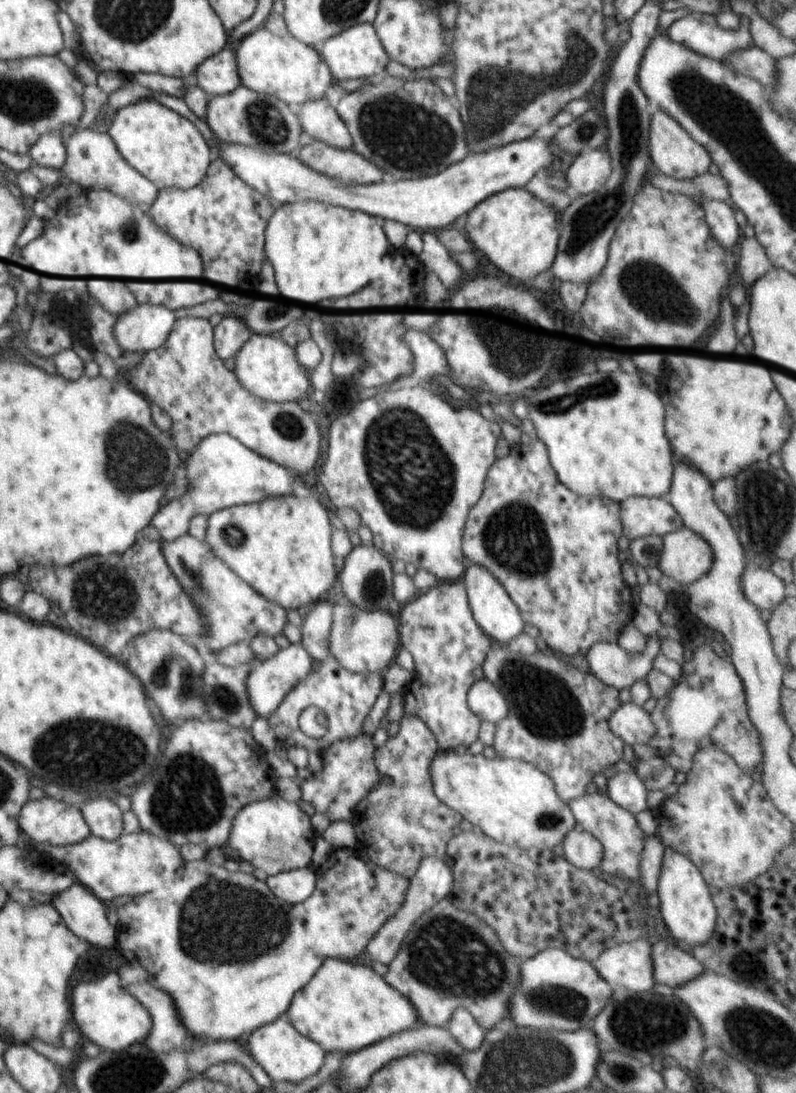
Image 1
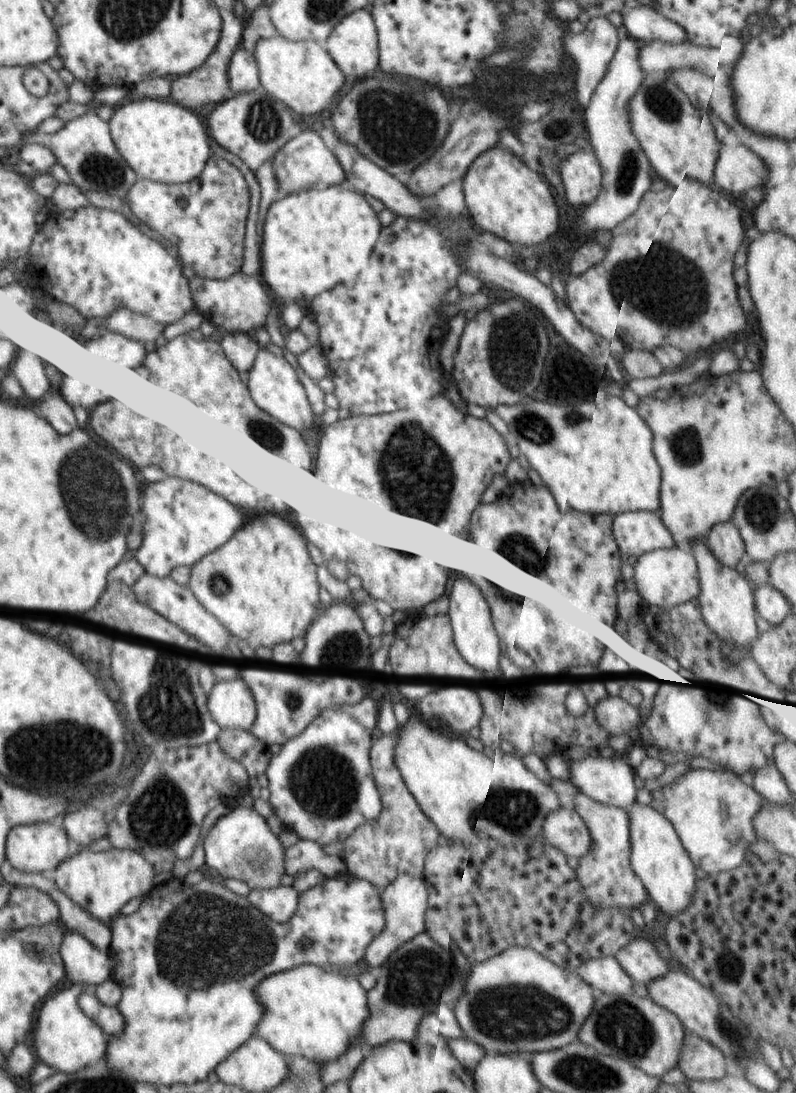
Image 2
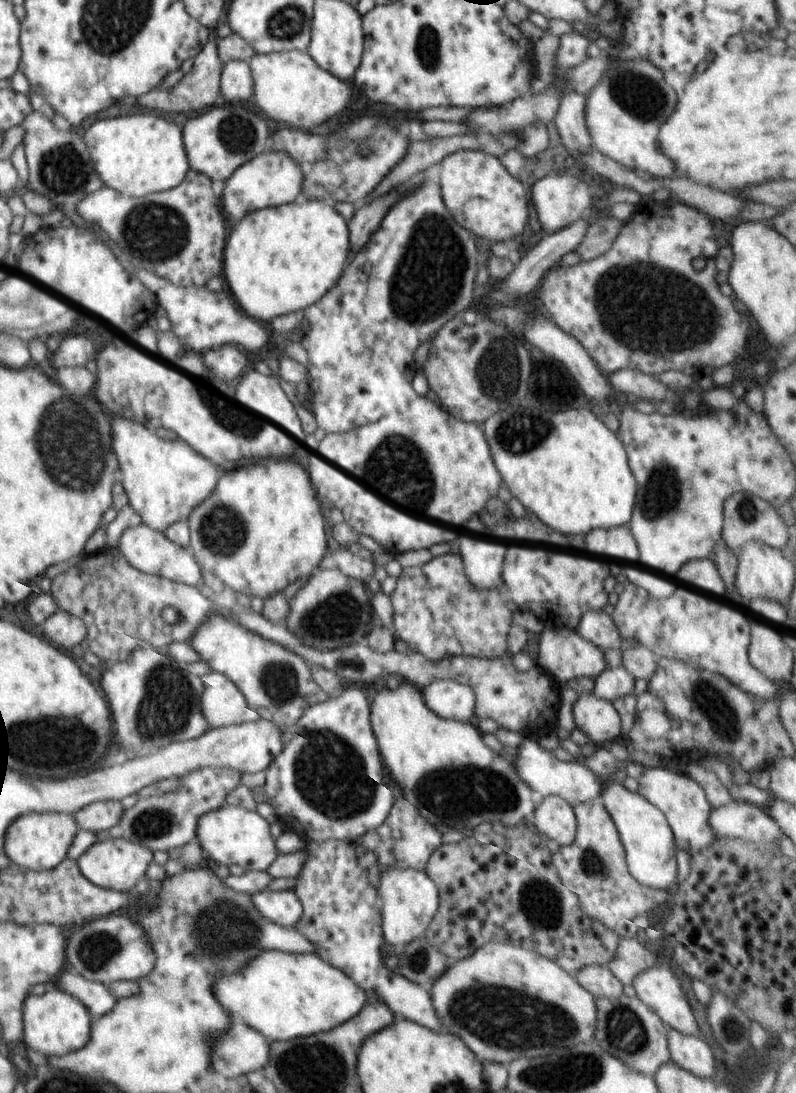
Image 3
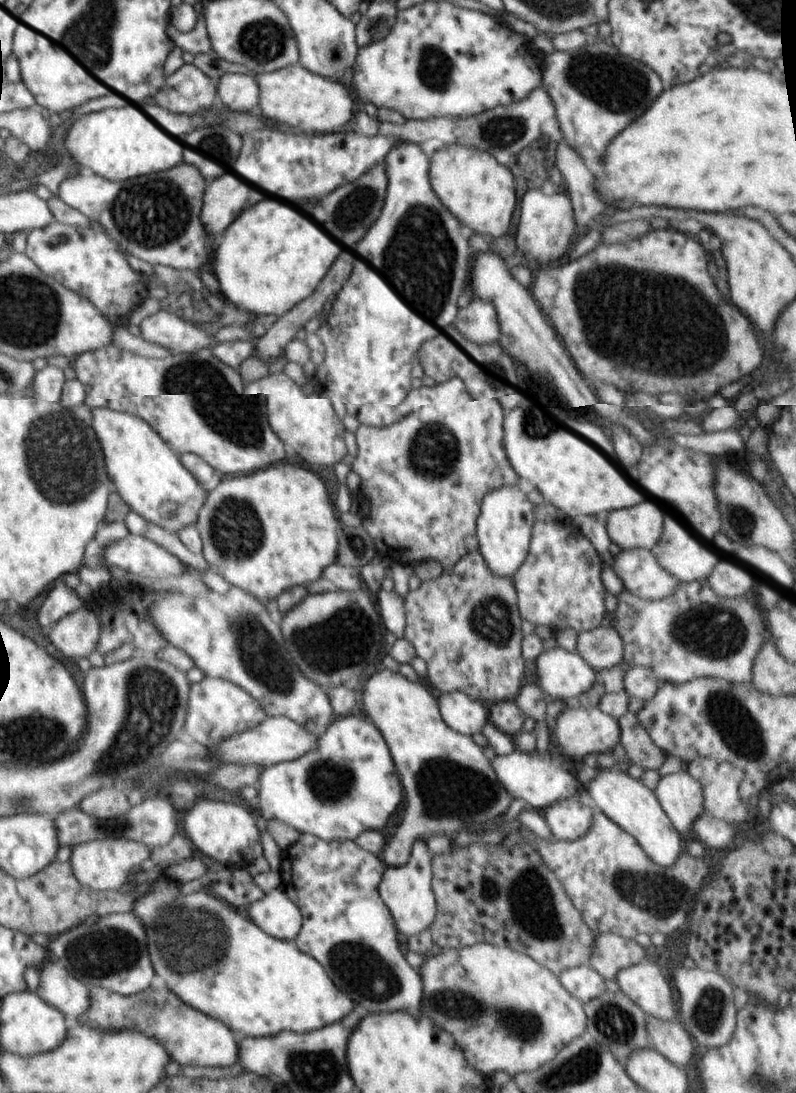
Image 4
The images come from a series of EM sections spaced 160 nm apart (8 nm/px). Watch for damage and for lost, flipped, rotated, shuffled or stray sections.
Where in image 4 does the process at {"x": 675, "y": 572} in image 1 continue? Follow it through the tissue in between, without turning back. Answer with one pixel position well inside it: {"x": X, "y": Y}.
{"x": 640, "y": 571}

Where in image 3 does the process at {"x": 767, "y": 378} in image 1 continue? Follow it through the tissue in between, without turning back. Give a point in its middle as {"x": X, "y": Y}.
{"x": 687, "y": 465}

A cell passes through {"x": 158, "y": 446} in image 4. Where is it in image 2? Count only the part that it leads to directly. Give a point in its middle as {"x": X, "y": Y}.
{"x": 181, "y": 521}

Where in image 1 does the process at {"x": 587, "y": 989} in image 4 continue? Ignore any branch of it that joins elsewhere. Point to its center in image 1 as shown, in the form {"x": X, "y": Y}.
{"x": 630, "y": 965}

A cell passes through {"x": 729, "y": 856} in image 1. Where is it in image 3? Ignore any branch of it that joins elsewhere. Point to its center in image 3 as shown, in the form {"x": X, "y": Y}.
{"x": 688, "y": 809}

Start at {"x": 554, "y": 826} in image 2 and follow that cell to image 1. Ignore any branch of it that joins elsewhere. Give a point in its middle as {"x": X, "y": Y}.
{"x": 580, "y": 848}

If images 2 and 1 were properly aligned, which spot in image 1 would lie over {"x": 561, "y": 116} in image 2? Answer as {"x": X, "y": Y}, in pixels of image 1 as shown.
{"x": 555, "y": 126}

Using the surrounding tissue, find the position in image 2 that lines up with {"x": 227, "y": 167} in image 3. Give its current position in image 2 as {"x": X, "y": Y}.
{"x": 241, "y": 162}

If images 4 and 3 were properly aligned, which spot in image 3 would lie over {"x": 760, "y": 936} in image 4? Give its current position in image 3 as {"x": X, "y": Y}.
{"x": 741, "y": 933}

